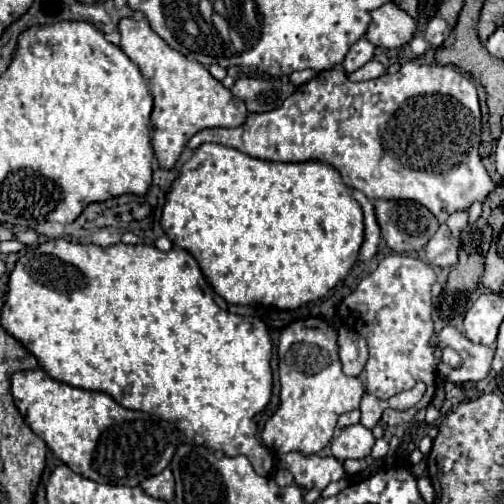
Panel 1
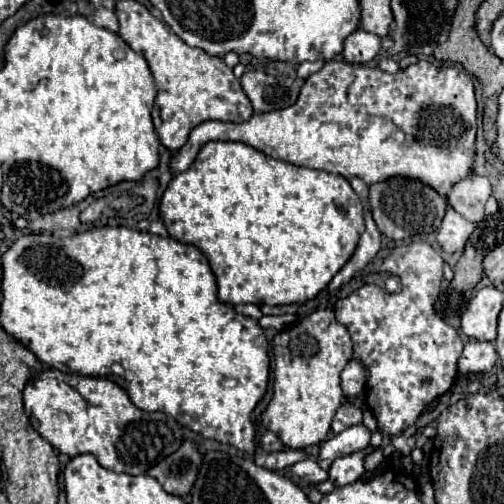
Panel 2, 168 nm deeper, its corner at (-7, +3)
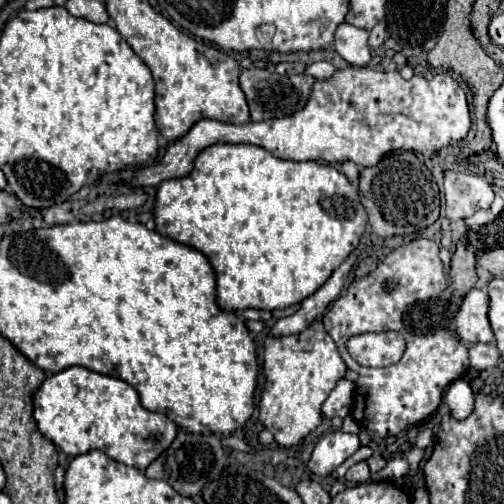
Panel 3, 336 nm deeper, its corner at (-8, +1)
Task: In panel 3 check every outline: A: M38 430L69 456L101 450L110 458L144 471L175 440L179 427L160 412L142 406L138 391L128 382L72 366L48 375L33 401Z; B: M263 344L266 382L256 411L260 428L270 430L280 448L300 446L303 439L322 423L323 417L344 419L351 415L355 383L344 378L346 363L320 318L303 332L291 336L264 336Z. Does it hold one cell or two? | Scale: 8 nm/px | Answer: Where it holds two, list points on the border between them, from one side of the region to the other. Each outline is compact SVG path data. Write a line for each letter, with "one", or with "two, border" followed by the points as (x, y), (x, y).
A: one
B: two, border (343, 378), (335, 384), (321, 404), (320, 412), (323, 416)

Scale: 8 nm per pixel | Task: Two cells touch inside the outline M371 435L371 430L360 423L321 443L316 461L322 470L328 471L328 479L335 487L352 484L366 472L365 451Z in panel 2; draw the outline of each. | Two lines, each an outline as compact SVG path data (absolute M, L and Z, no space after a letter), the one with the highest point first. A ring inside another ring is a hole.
M360 423L326 439L320 445L317 464L322 470L328 471L336 458L348 456L358 450L366 451L370 446L371 435L371 430Z
M358 450L348 456L336 458L328 470L328 479L335 487L347 486L357 481L366 472L364 460L366 452Z

